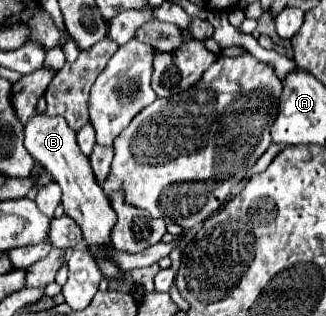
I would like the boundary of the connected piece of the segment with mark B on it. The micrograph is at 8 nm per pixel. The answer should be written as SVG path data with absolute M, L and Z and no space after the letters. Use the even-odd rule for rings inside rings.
M37 112L35 116L29 118L27 126L25 126L25 148L29 150L29 154L47 168L47 172L55 178L57 184L49 184L47 188L37 190L35 194L35 202L41 208L41 212L49 218L53 218L53 212L57 208L57 204L63 200L65 206L65 214L71 216L79 228L83 230L83 238L97 262L97 266L101 268L103 276L107 278L115 278L121 276L121 270L111 262L101 258L99 250L111 240L111 228L117 220L115 210L111 208L109 198L105 196L103 188L99 186L99 182L93 176L89 158L77 148L77 140L75 140L75 132L65 124L63 116L45 116L45 112ZM61 190L63 190L63 198L61 198Z

